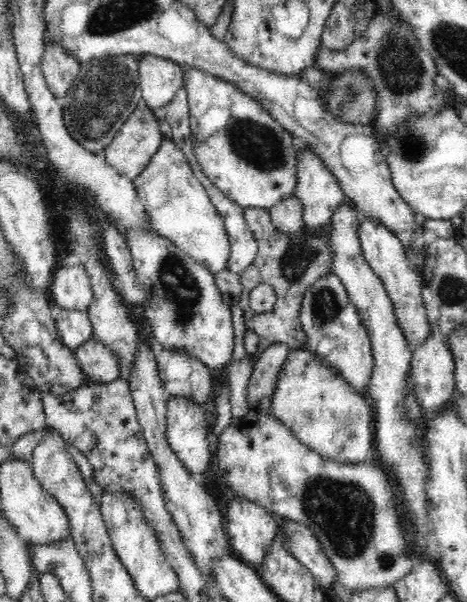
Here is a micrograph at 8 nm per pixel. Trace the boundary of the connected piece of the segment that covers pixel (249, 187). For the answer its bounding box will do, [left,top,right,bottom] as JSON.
[183,68,297,210]

